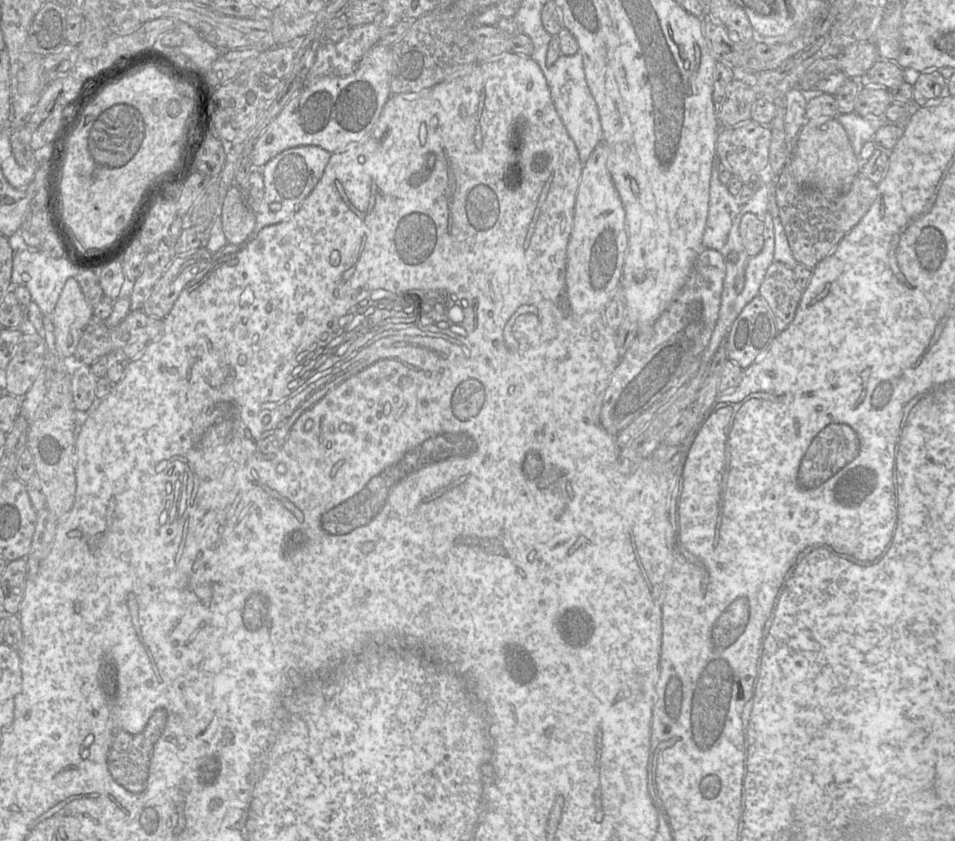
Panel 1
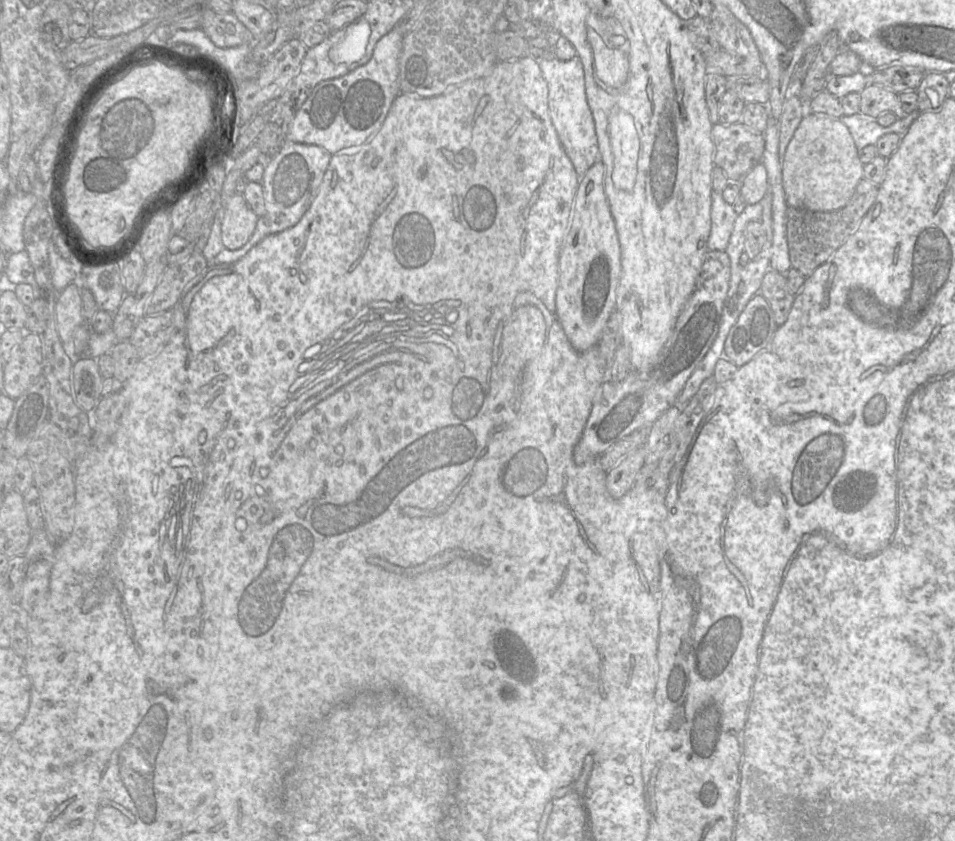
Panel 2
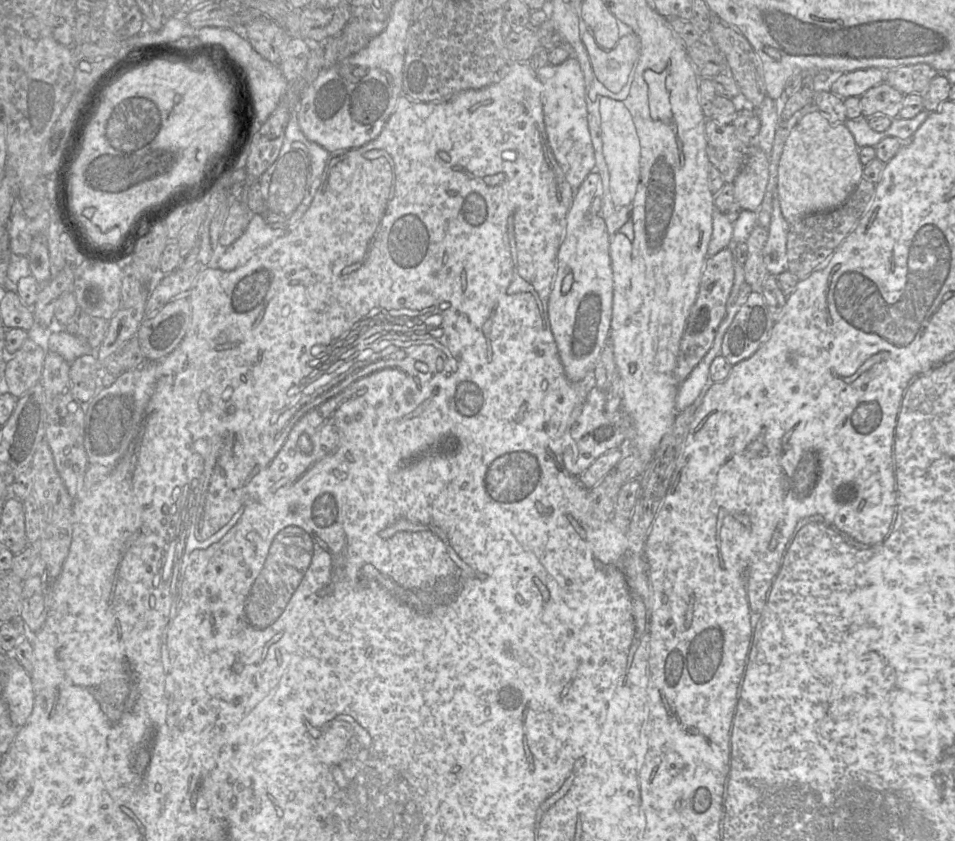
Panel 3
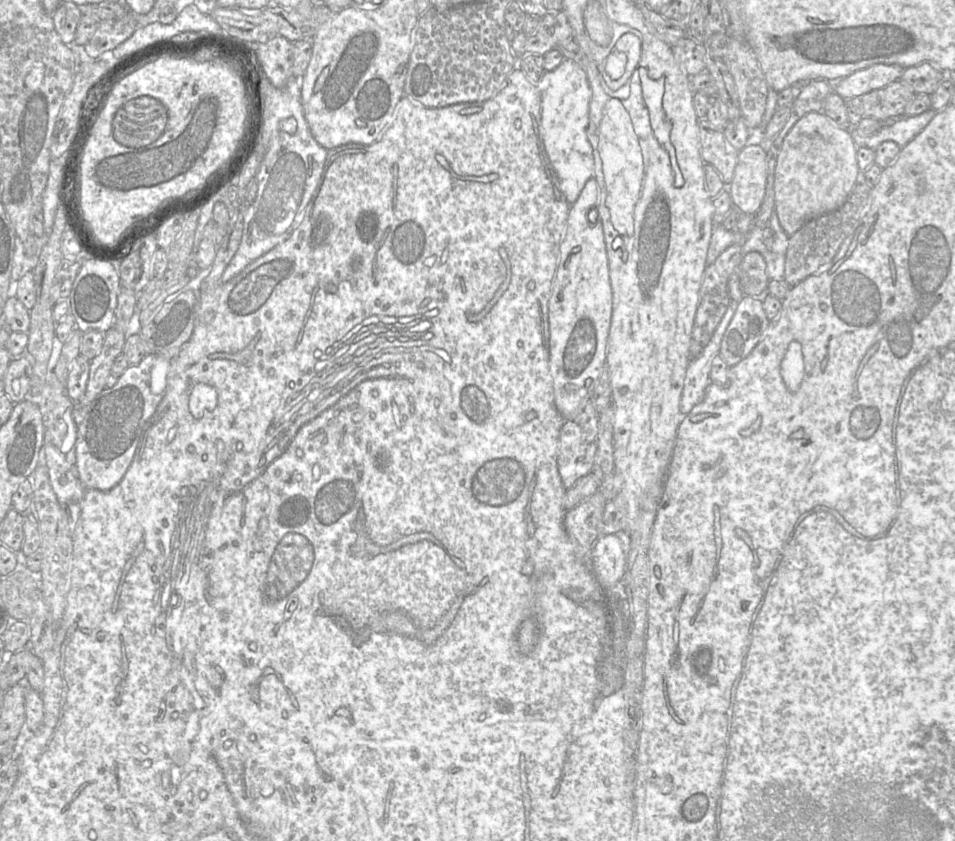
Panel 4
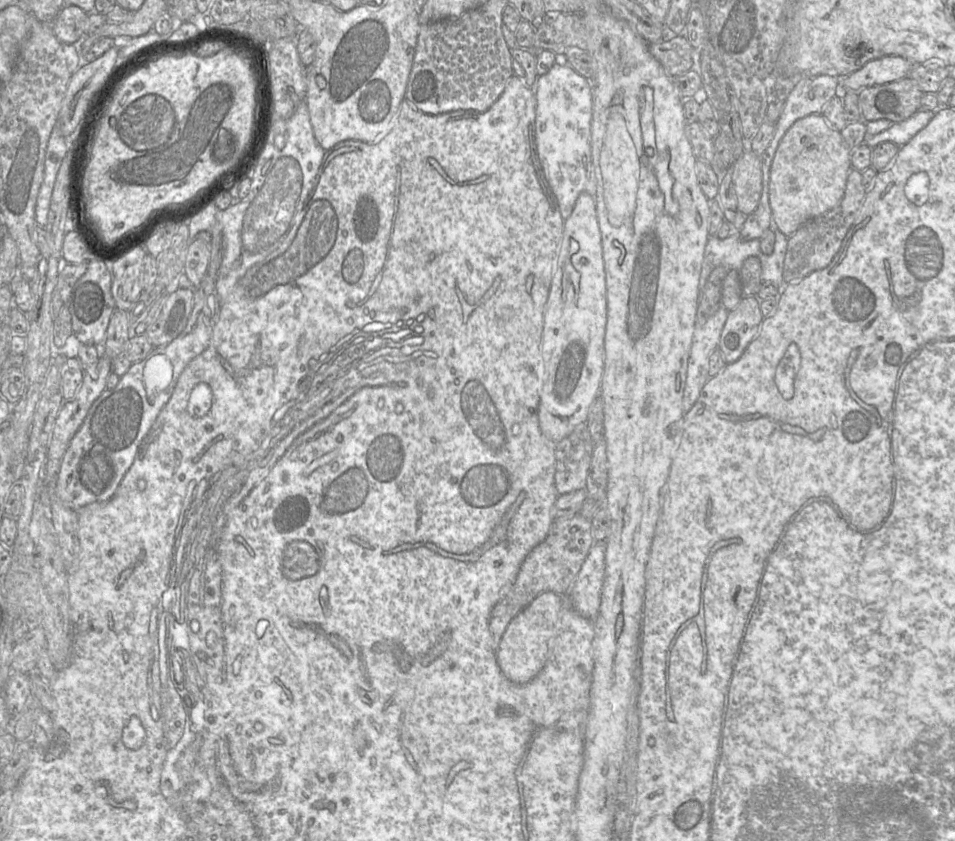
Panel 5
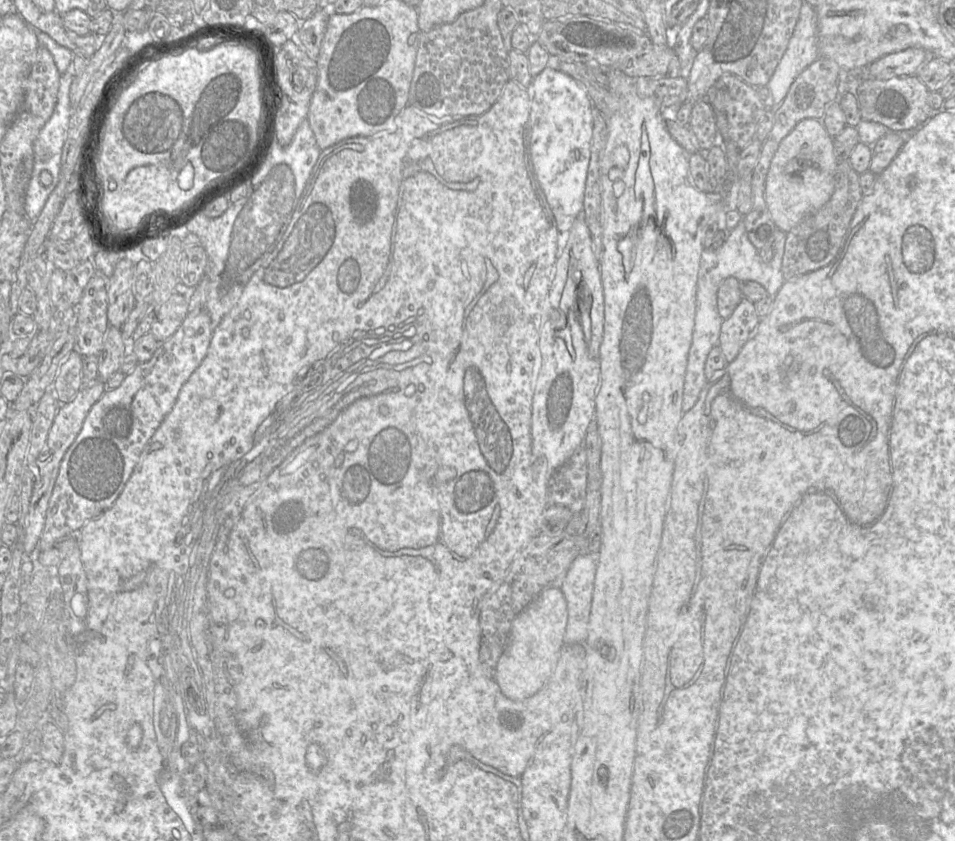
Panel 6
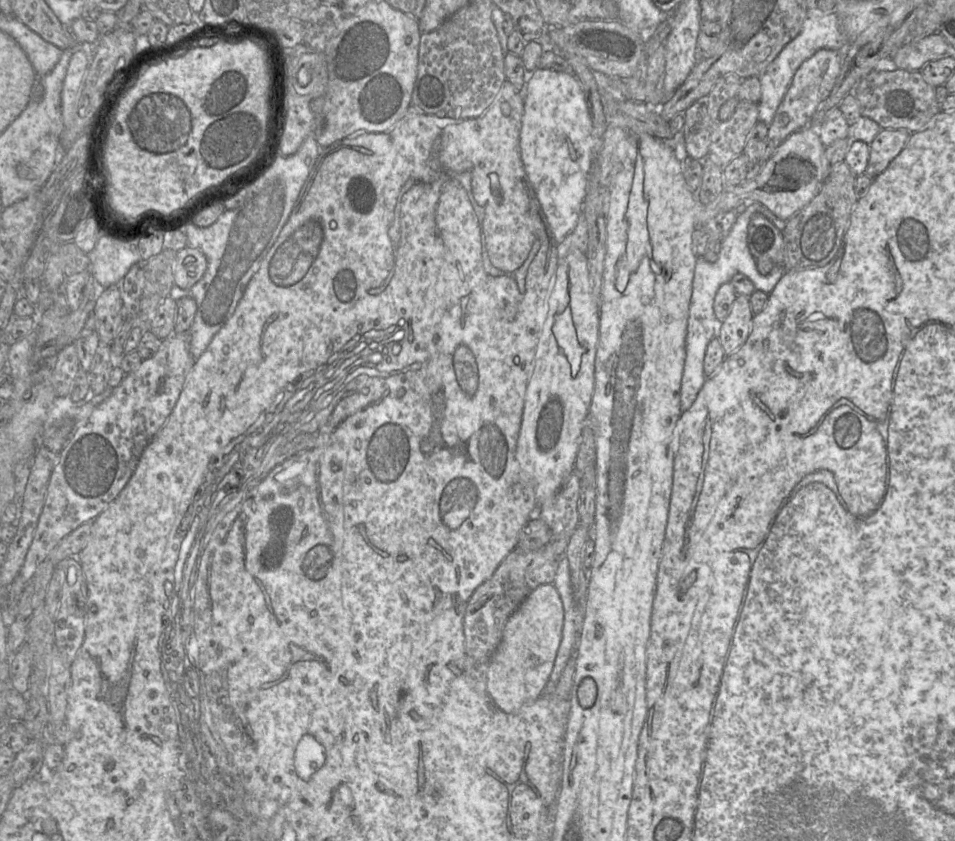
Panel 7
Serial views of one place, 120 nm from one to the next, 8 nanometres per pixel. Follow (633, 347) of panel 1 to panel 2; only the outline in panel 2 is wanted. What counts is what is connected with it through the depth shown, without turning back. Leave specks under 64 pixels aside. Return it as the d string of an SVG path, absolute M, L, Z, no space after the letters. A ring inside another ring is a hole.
M707 251L696 280L694 290L679 313L672 333L663 347L656 364L649 373L639 373L631 368L624 378L617 382L603 381L596 394L581 436L573 450L576 464L598 459L610 446L637 430L648 430L669 408L677 403L686 381L704 358L719 330L724 302L729 289L730 259L725 251Z

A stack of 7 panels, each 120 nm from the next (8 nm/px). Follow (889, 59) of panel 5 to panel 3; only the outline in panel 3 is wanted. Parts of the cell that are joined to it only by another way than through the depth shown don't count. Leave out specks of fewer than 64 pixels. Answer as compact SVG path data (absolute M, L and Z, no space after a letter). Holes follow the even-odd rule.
M866 68L843 73L831 85L830 92L842 100L849 97L860 97L867 90L883 83L885 72L879 68Z

